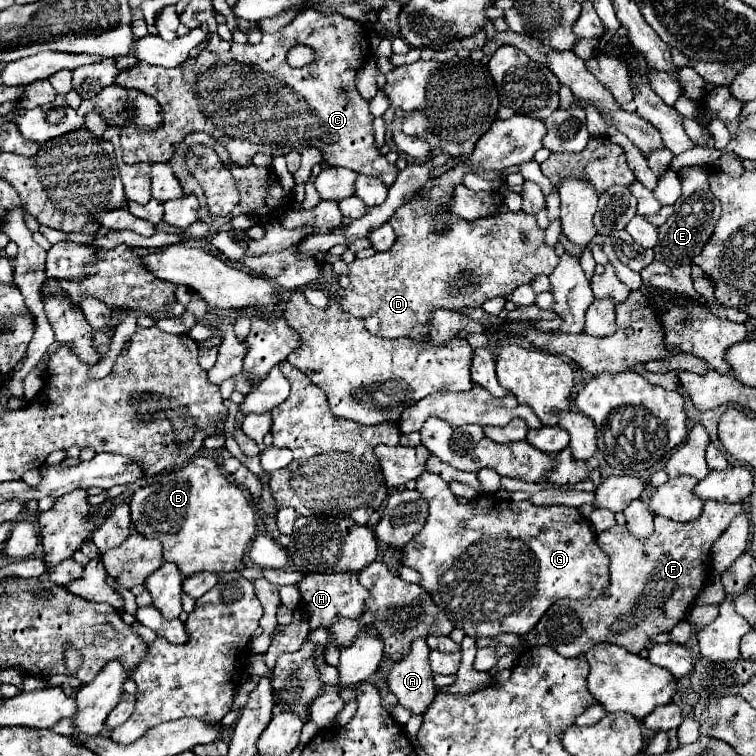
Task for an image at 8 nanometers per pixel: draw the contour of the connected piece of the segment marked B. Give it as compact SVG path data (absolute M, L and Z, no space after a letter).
M193 458L185 468L163 474L157 482L139 488L131 502L133 528L163 544L163 558L177 564L183 576L201 570L231 572L243 566L249 544L257 536L255 508L243 490L229 482L213 458Z

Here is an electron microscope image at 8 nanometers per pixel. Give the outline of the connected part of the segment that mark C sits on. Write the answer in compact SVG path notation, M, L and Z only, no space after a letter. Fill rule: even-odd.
M319 10L299 12L291 24L273 34L263 34L259 44L238 44L233 40L219 38L217 32L211 34L207 47L197 57L187 58L173 70L137 62L135 66L123 70L115 80L127 89L137 89L147 96L153 96L163 110L163 124L155 130L143 130L126 122L120 128L123 140L123 162L167 162L175 154L175 146L185 140L191 132L205 132L217 140L227 152L235 166L251 166L255 154L263 152L269 156L285 156L291 150L301 152L307 146L315 146L323 152L325 162L333 166L349 168L357 174L383 178L385 186L395 182L399 170L389 164L387 158L373 144L373 114L369 112L369 102L361 98L355 88L355 72L369 58L371 46L367 42L367 30L355 20L347 20L341 14L321 14ZM305 44L313 50L315 60L305 68L291 68L287 64L285 52L289 48Z

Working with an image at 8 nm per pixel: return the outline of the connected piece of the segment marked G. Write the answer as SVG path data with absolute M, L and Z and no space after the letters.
M423 472L419 478L417 478L417 492L421 494L421 498L429 504L429 516L427 516L427 522L423 526L423 530L403 546L403 552L401 552L401 562L413 570L417 570L421 574L421 580L419 580L419 586L425 588L435 606L439 606L447 618L455 624L455 628L463 628L467 636L471 638L483 638L483 636L499 636L503 632L511 632L511 634L519 634L519 636L525 636L527 632L531 632L535 628L535 624L539 622L539 618L547 612L547 608L557 602L559 598L575 598L575 600L581 600L581 598L595 598L599 594L603 594L603 590L607 588L607 582L609 582L609 562L607 562L607 554L603 554L593 538L593 532L591 532L591 526L587 522L587 518L579 516L577 508L569 508L569 506L535 506L531 502L515 502L515 500L503 500L495 494L479 494L475 496L473 500L469 500L467 504L461 504L457 502L457 498L453 496L453 492L449 490L447 482L443 478L439 478L437 474L431 474L431 472Z

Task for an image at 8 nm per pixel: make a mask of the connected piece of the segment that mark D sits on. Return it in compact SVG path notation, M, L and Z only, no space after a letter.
M417 196L409 200L407 206L401 206L389 220L397 234L395 244L385 252L377 252L371 258L363 258L349 264L351 286L343 290L341 306L349 314L363 318L371 334L383 338L407 336L413 340L423 340L427 338L427 322L431 318L431 310L437 308L459 310L465 306L477 308L495 296L509 298L515 292L515 288L533 282L533 278L541 274L549 276L557 266L559 258L555 250L545 244L545 230L537 226L533 214L527 214L523 210L511 212L507 204L501 204L499 210L491 216L477 218L473 222L451 218L449 224L441 228L441 232L435 232L433 220L443 214L451 216L449 212L439 210L429 198Z

